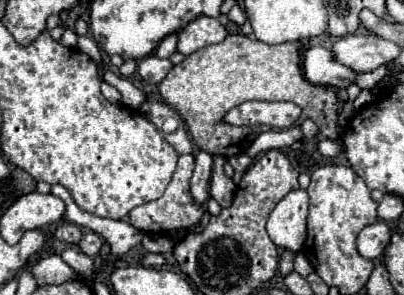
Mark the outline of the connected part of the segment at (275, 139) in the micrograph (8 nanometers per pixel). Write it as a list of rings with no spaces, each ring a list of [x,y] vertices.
[[[298,126],[294,128],[286,128],[286,130],[268,130],[262,132],[252,146],[246,150],[246,154],[250,158],[256,158],[258,154],[266,152],[266,150],[276,150],[276,148],[284,148],[284,146],[292,146],[294,142],[302,140],[302,130]]]

